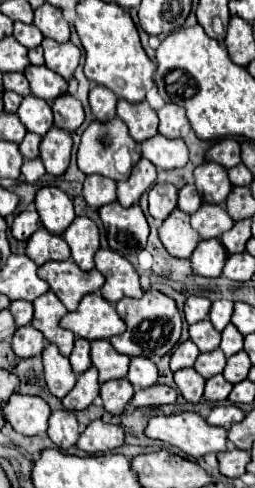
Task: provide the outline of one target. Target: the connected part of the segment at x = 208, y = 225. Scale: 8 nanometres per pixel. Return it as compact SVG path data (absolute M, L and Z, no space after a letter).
M203 203L191 215L191 227L199 233L199 237L213 239L213 237L221 237L225 231L229 231L233 227L233 219L227 215L223 205Z

